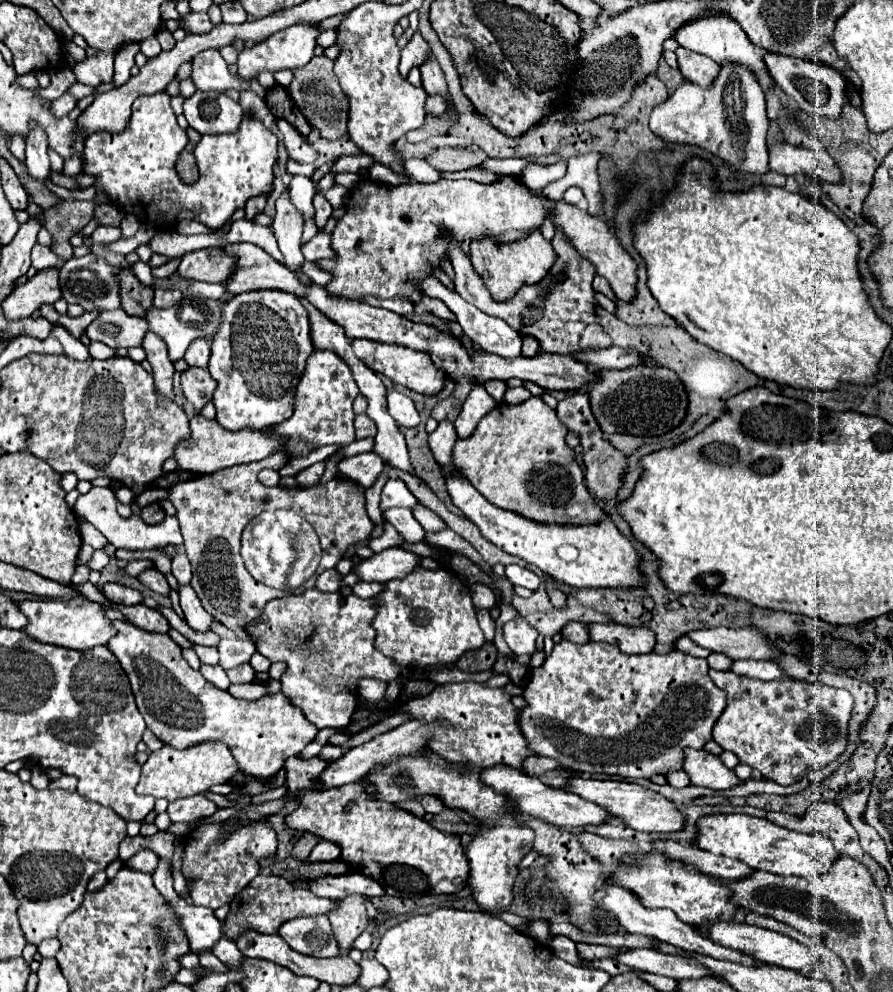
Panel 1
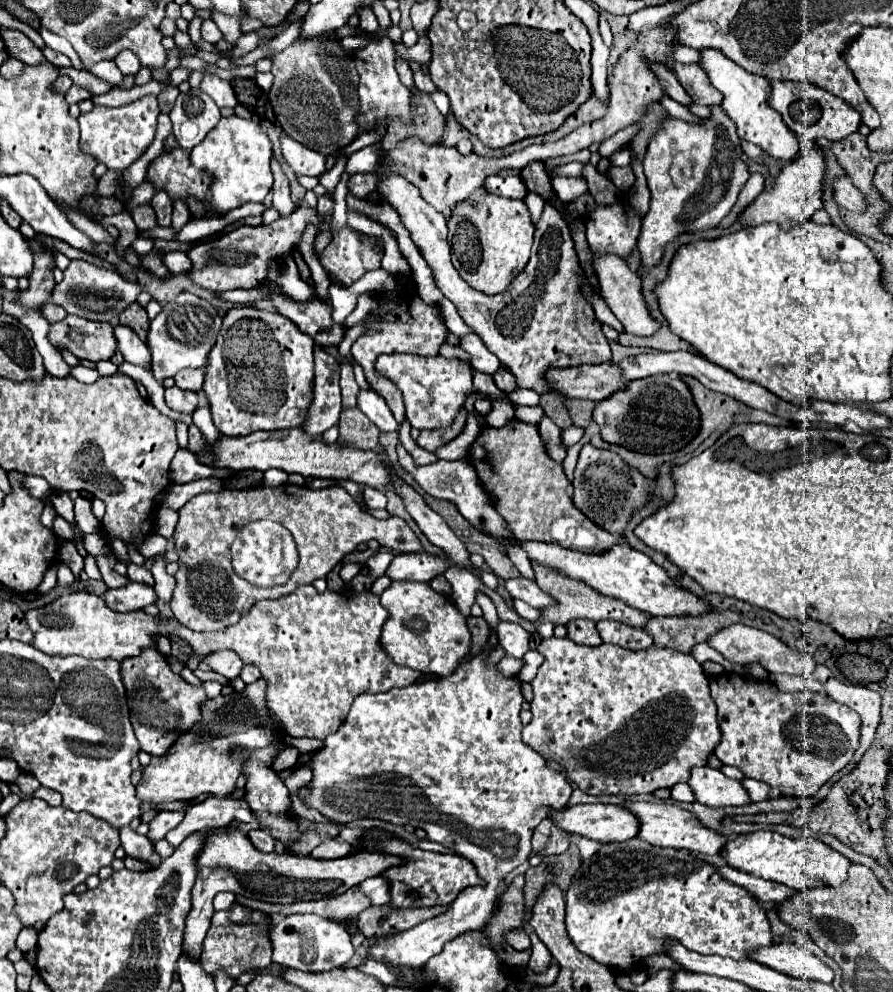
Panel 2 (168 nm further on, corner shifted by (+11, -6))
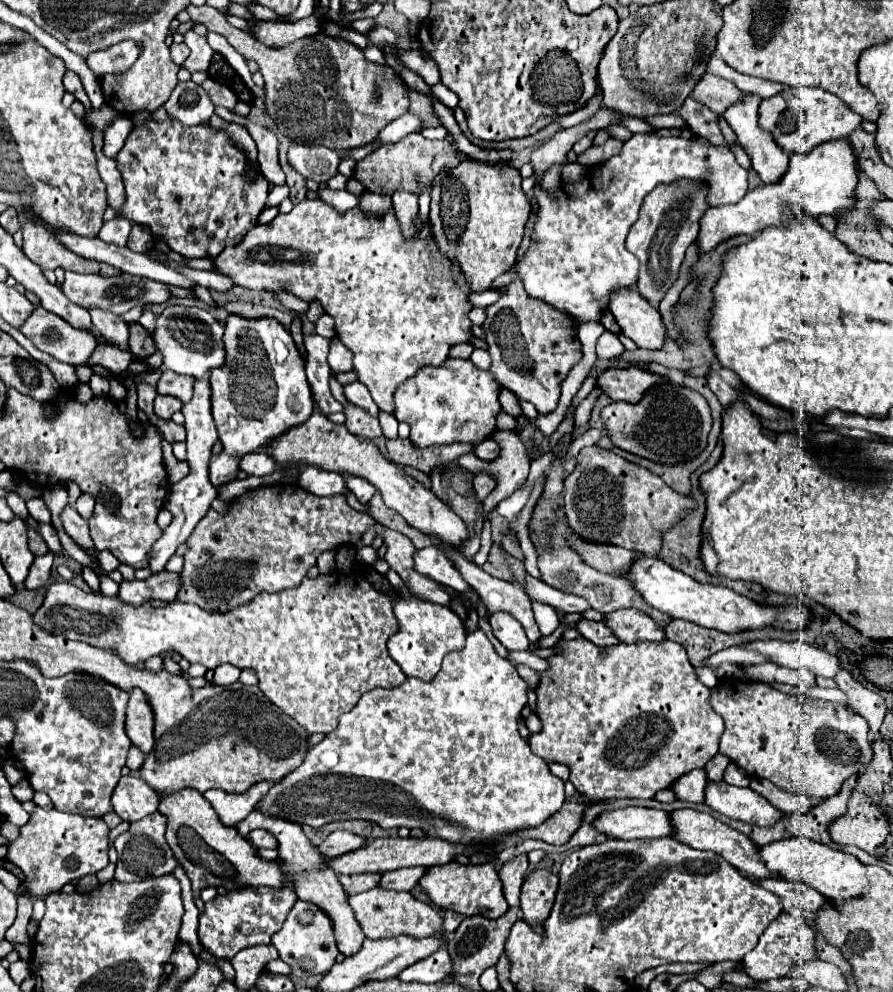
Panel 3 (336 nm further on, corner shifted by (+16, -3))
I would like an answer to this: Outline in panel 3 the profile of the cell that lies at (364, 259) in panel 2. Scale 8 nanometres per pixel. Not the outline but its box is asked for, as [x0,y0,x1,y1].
[214,199,472,413]

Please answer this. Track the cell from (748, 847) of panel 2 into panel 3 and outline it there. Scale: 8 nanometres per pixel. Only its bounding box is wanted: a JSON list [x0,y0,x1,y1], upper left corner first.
[758,837,868,899]

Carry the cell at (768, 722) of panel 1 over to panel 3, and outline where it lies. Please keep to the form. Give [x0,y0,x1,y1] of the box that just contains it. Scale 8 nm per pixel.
[710,677,872,799]

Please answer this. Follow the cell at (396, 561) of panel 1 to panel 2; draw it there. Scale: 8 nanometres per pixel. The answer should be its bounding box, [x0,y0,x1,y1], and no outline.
[387,552,449,582]

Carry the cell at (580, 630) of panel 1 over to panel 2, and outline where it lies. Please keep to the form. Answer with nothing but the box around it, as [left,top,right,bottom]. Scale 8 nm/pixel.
[567,620,603,646]

